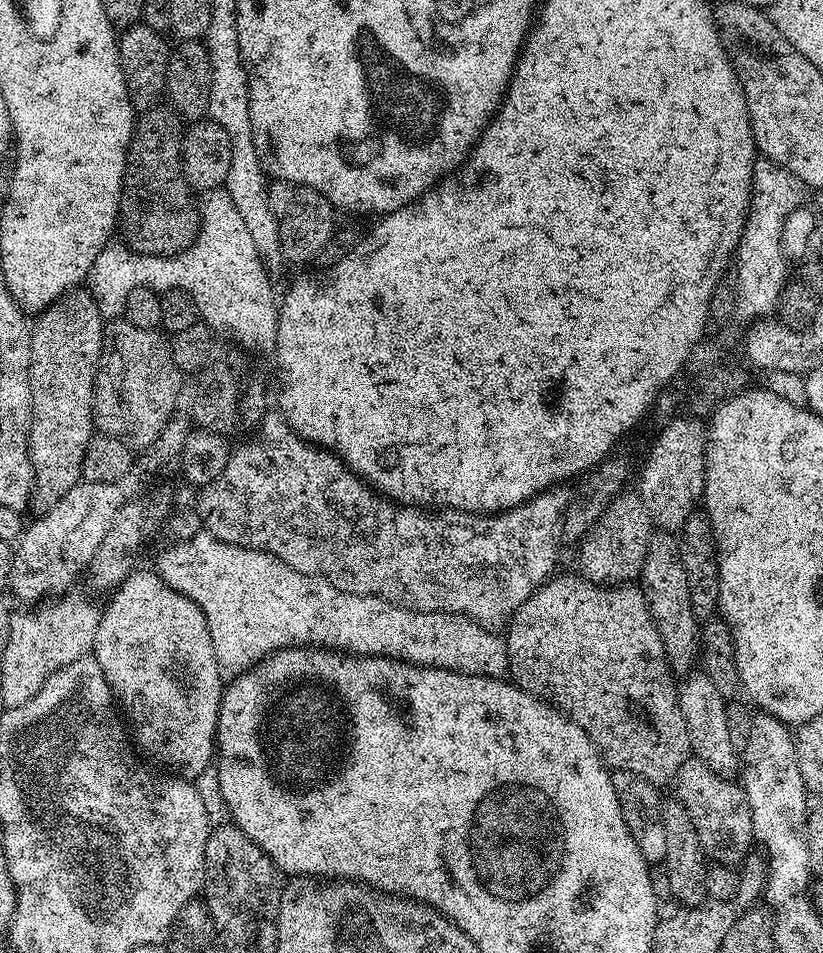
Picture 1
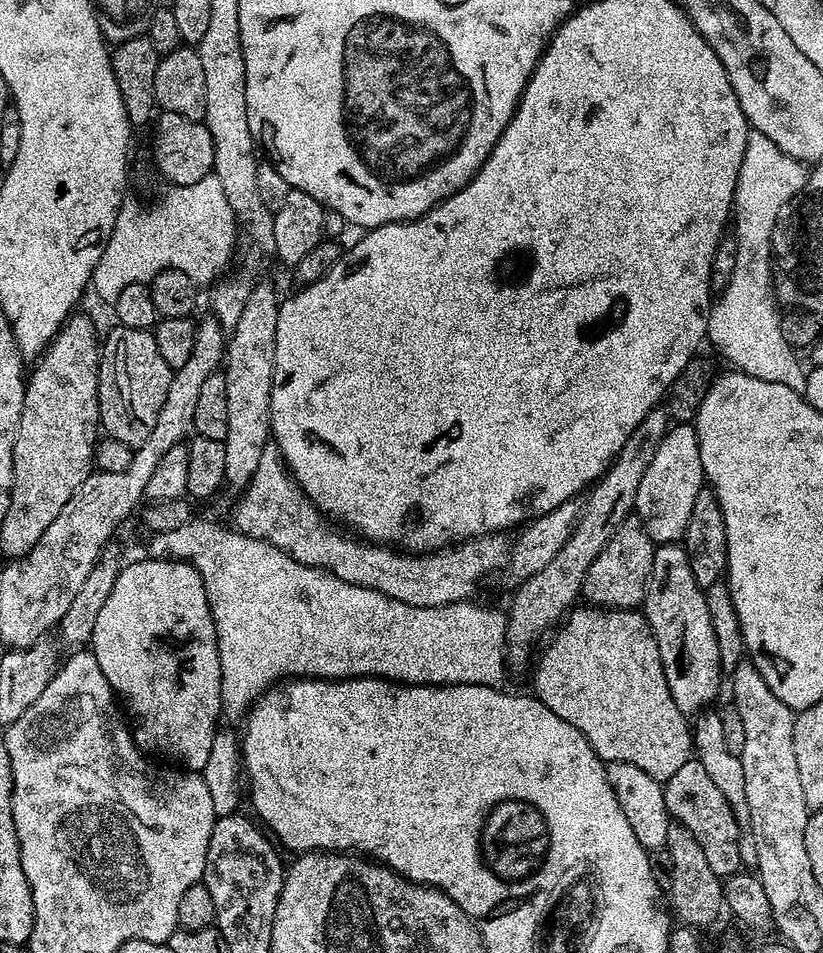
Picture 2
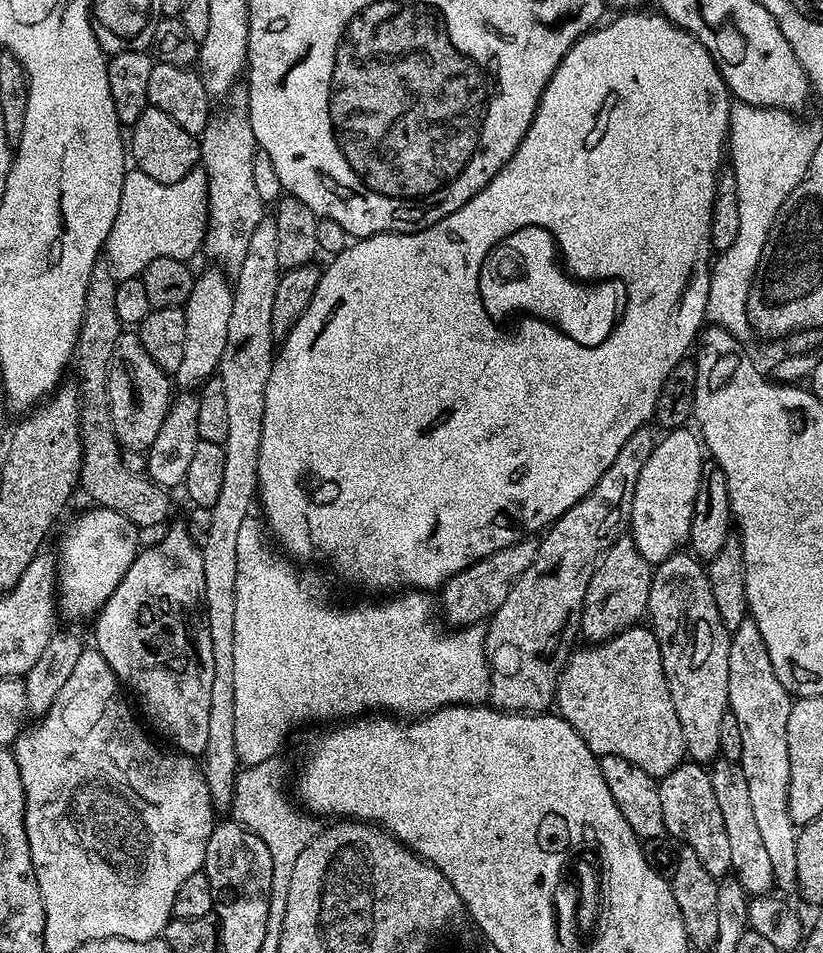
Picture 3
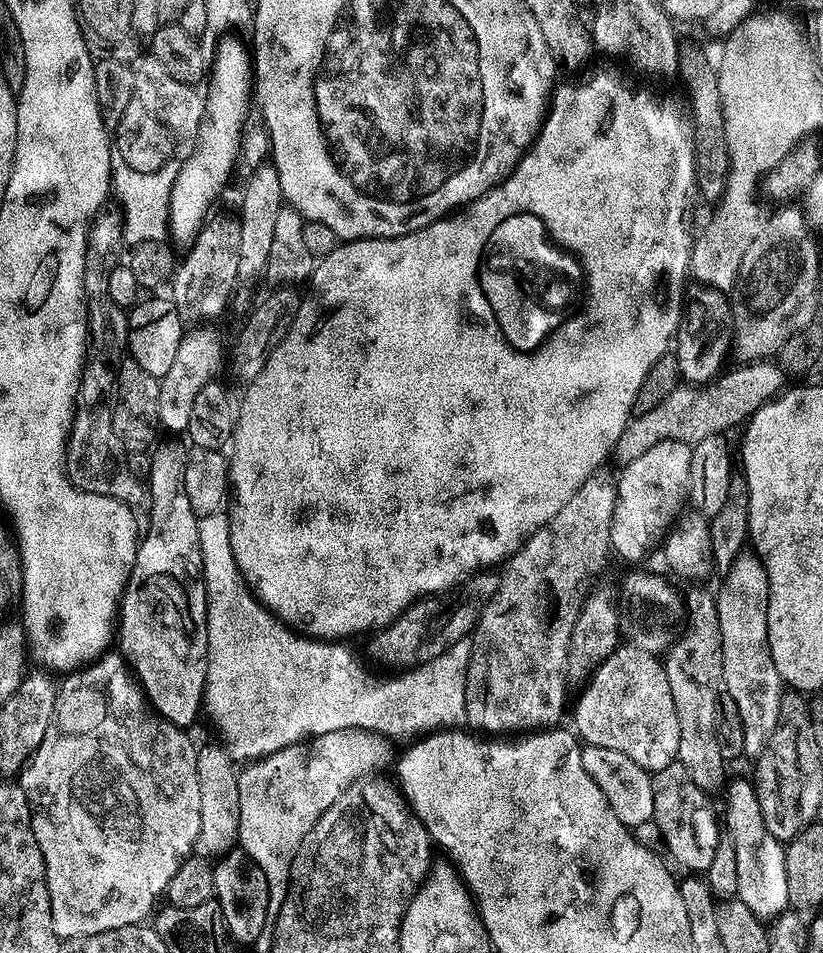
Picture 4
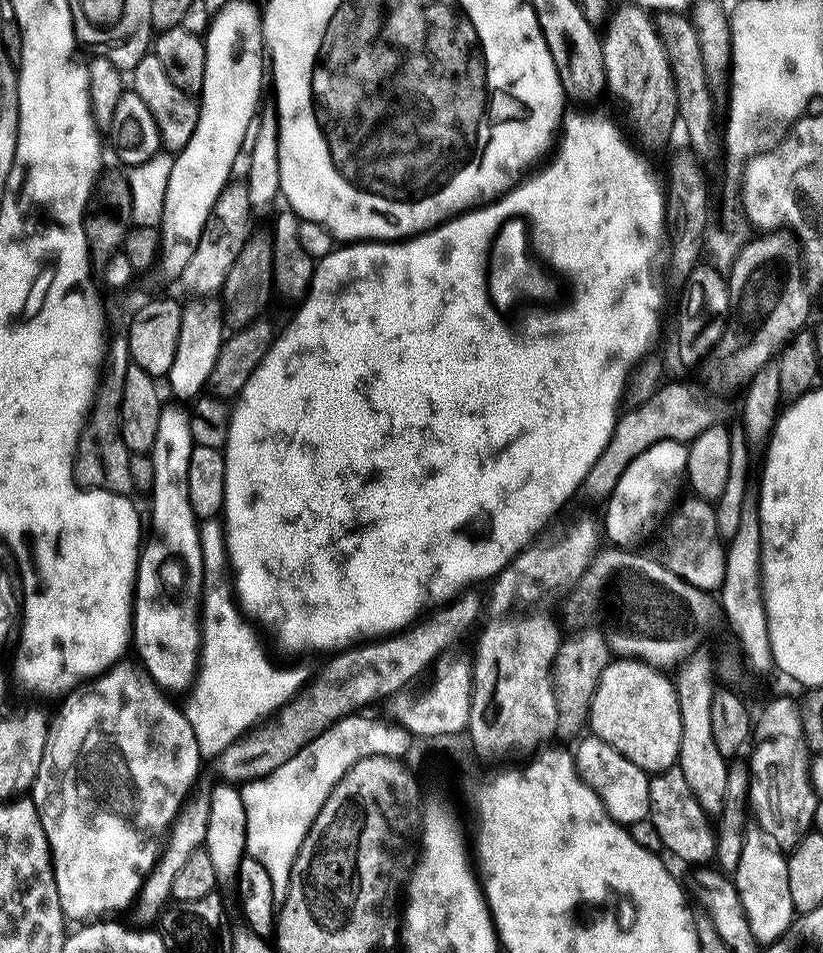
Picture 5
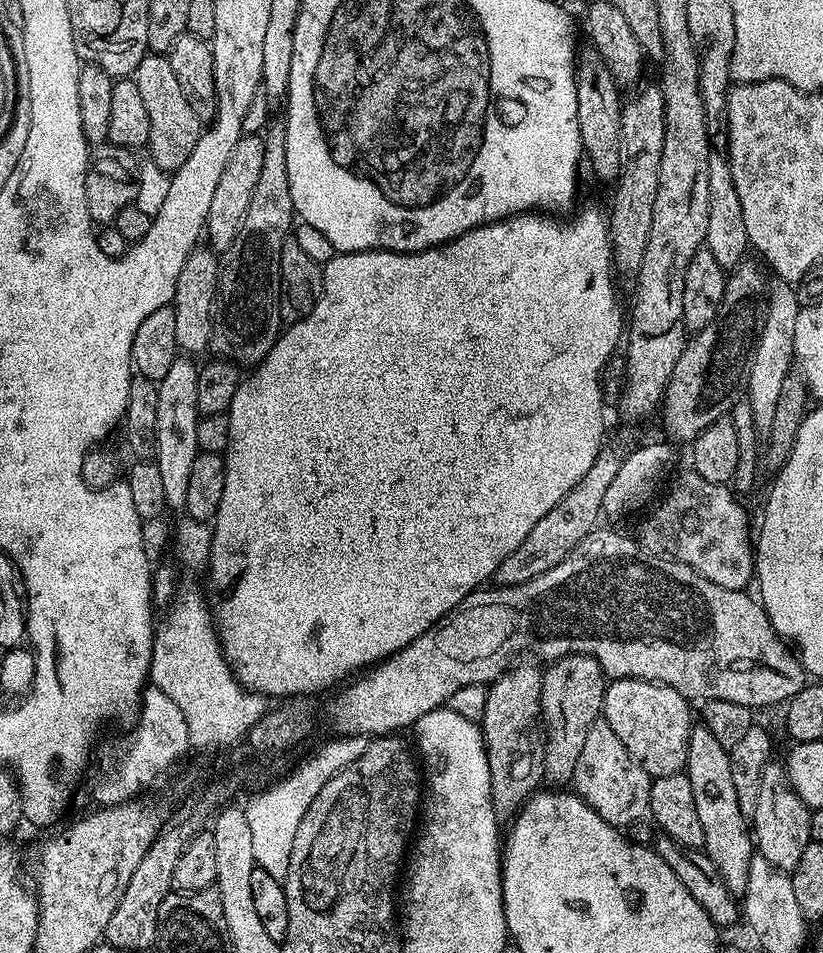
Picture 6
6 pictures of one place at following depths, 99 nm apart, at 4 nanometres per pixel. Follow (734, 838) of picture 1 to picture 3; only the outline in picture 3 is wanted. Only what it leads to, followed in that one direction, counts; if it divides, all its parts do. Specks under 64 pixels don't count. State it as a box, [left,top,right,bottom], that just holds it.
[659,762,732,878]

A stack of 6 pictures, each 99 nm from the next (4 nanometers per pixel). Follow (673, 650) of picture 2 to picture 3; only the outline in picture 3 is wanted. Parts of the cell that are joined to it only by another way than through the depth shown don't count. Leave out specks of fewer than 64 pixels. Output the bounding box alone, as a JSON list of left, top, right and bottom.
[646,550,732,762]

